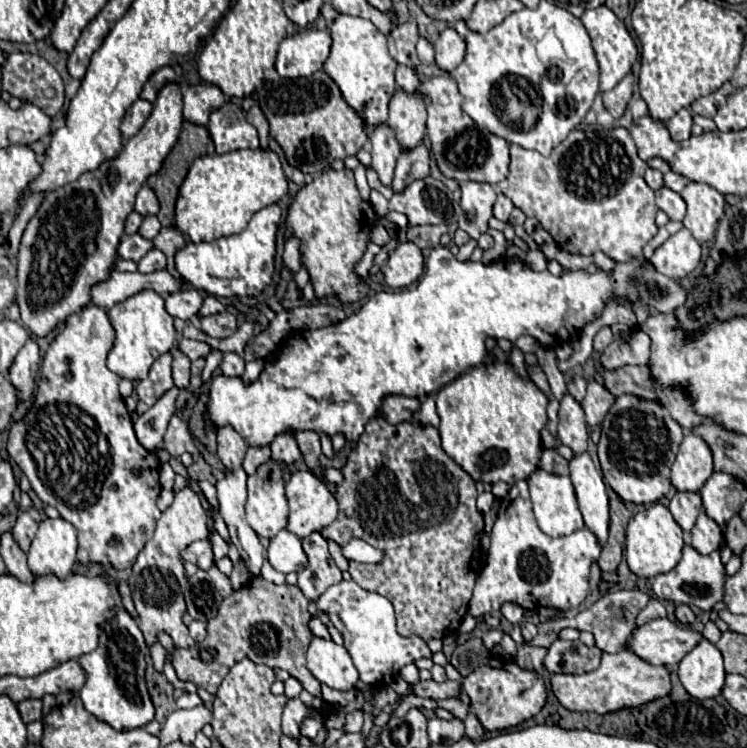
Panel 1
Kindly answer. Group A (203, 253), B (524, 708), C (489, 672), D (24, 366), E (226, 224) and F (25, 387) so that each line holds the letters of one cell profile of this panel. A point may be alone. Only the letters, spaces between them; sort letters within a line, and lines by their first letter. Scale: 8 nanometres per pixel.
A
B C
D F
E

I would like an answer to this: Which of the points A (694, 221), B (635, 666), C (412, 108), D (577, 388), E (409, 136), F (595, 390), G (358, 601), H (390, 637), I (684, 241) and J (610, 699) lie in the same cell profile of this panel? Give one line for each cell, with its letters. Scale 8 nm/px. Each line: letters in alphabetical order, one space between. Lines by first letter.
A
B J
C E
D
F
G H
I

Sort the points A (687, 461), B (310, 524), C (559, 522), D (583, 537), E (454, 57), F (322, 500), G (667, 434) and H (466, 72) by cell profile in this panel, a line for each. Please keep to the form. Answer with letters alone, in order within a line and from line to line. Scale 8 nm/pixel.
A
B F
C
D
E
G
H

